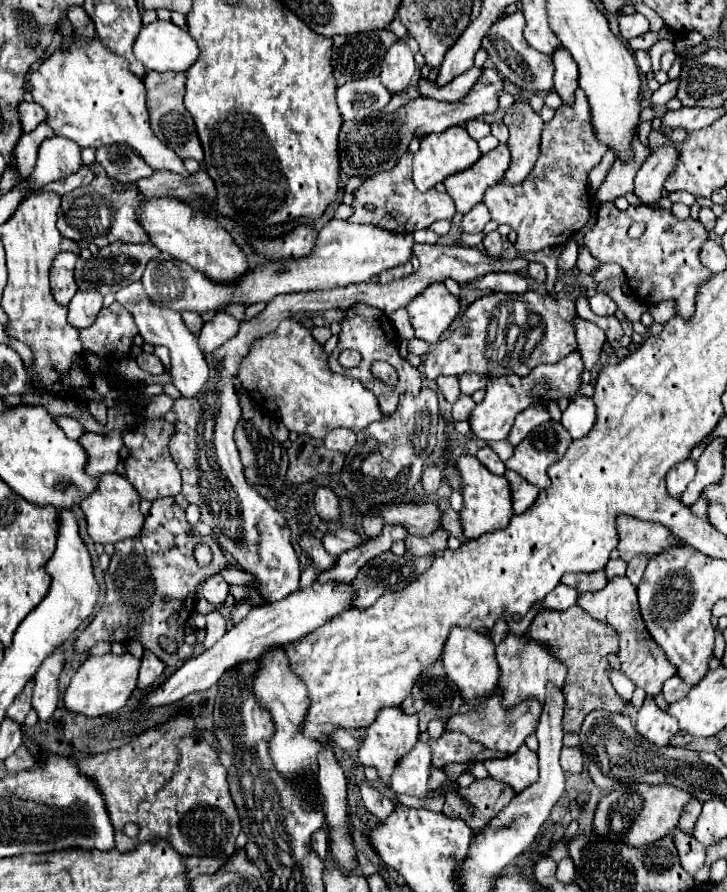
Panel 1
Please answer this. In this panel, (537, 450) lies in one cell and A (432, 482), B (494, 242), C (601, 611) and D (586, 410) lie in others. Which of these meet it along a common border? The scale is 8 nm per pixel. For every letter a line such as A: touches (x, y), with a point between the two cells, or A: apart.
A: apart
B: apart
C: apart
D: touches (566, 429)

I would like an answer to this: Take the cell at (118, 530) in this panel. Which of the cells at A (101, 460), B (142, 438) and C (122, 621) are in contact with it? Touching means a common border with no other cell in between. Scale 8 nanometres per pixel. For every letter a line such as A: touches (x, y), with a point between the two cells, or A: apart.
A: touches (105, 473)
B: touches (133, 486)
C: touches (134, 536)

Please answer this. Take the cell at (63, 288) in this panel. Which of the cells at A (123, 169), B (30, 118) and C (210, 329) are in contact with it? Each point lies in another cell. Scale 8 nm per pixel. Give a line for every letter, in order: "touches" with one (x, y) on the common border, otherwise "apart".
A: apart
B: apart
C: apart

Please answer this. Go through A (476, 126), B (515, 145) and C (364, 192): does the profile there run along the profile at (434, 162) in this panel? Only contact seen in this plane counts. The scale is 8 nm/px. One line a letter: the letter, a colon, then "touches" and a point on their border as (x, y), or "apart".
A: touches (469, 134)
B: apart
C: touches (413, 181)

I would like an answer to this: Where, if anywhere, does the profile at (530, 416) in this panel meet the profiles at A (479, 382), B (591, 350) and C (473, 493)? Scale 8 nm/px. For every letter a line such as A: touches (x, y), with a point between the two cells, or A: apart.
A: apart
B: apart
C: apart

